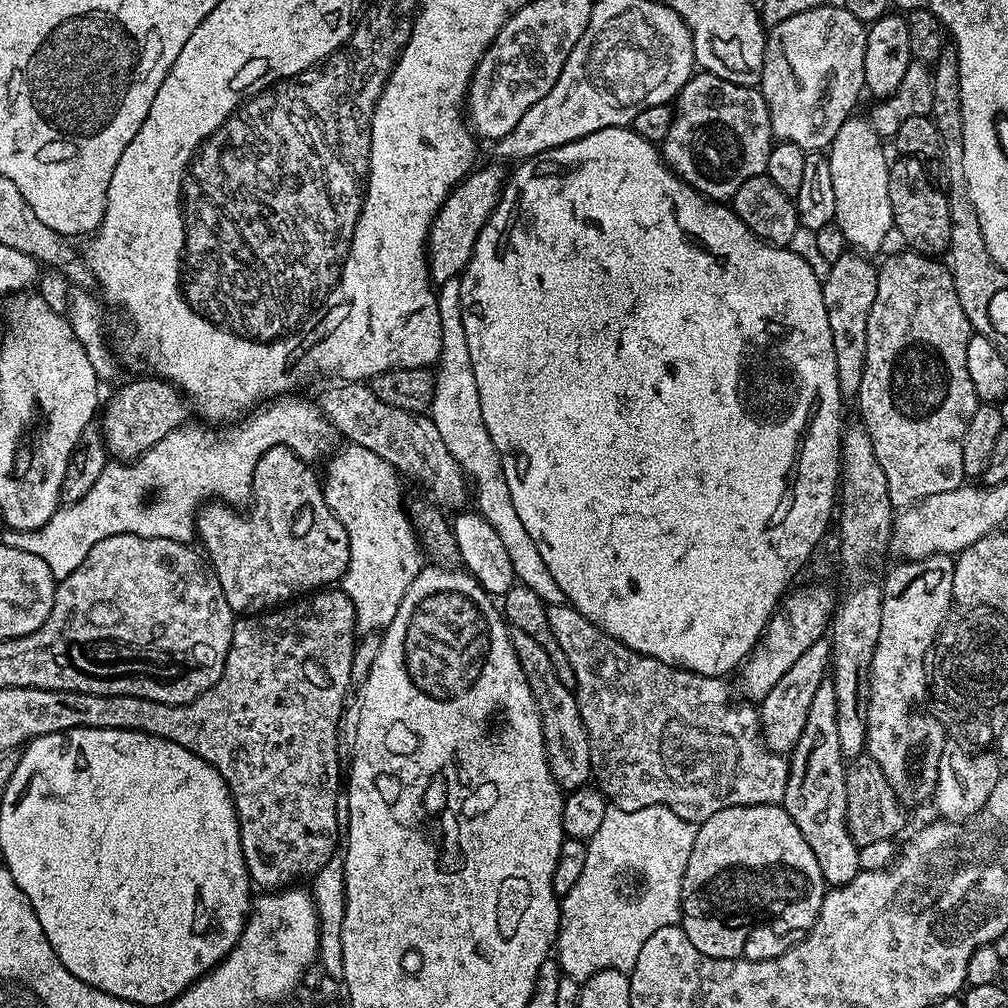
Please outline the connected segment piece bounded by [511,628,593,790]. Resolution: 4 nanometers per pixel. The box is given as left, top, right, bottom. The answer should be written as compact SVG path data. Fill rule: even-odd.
M512 628L511 633L514 654L518 654L522 674L526 674L526 682L530 682L530 694L534 694L534 702L542 718L542 738L550 774L561 790L583 788L593 779L592 747L586 726L582 722L582 714L578 710L576 693L573 689L562 686L558 673L554 671L554 662L550 662L550 654L546 654L546 650L542 650L542 646L538 646L538 642L530 638L530 634L522 634L522 630L517 628Z

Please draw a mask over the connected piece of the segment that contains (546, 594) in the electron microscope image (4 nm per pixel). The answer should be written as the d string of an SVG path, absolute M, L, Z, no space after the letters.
M459 279L447 280L439 285L436 301L442 322L442 350L434 368L436 389L430 409L434 426L438 426L438 434L442 434L442 442L446 442L450 454L454 454L465 476L474 485L474 504L475 500L477 504L475 507L481 516L487 518L490 526L498 530L498 538L502 538L502 543L506 545L506 550L510 554L510 562L514 566L517 581L534 590L534 594L538 594L538 598L542 598L545 604L563 604L565 599L562 589L558 586L558 582L554 582L550 570L546 570L546 562L542 562L542 554L538 554L538 546L534 546L534 538L530 538L526 526L522 526L522 518L518 518L518 510L514 510L514 498L510 498L510 486L506 486L506 478L500 465L500 455L490 438L490 430L486 430L486 422L482 422L482 402L478 402L478 382L474 382L474 366L470 366L470 346L466 346L466 330L462 330Z

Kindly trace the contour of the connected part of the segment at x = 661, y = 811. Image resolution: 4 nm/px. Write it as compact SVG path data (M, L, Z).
M665 804L633 812L609 807L598 834L586 842L586 866L578 882L559 901L560 935L554 952L563 975L583 982L611 968L631 973L646 938L662 926L681 923L682 878L696 829Z

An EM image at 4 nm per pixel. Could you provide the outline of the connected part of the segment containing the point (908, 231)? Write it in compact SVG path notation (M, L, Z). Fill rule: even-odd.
M900 154L888 165L888 189L890 190L890 210L895 231L905 240L911 251L933 258L939 252L947 253L952 242L950 230L950 206L947 195L932 185L928 172L919 155Z

